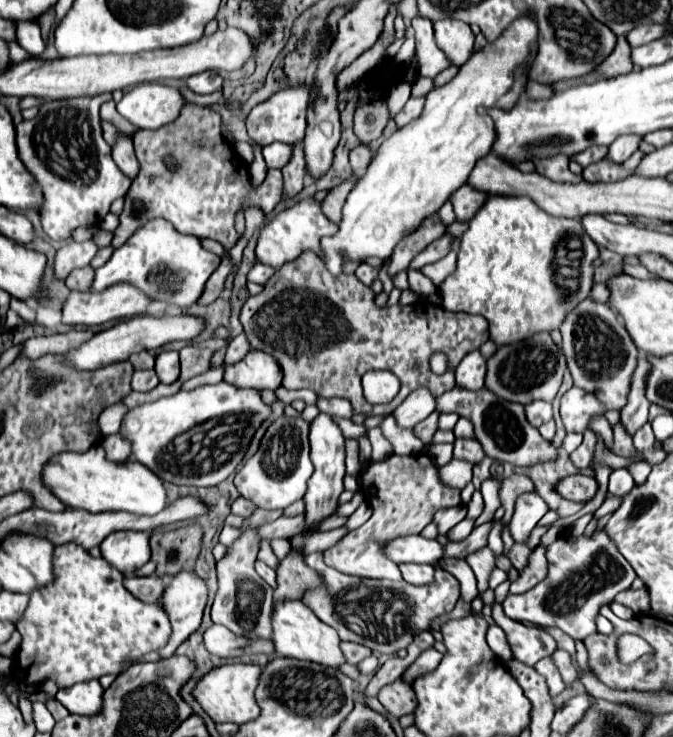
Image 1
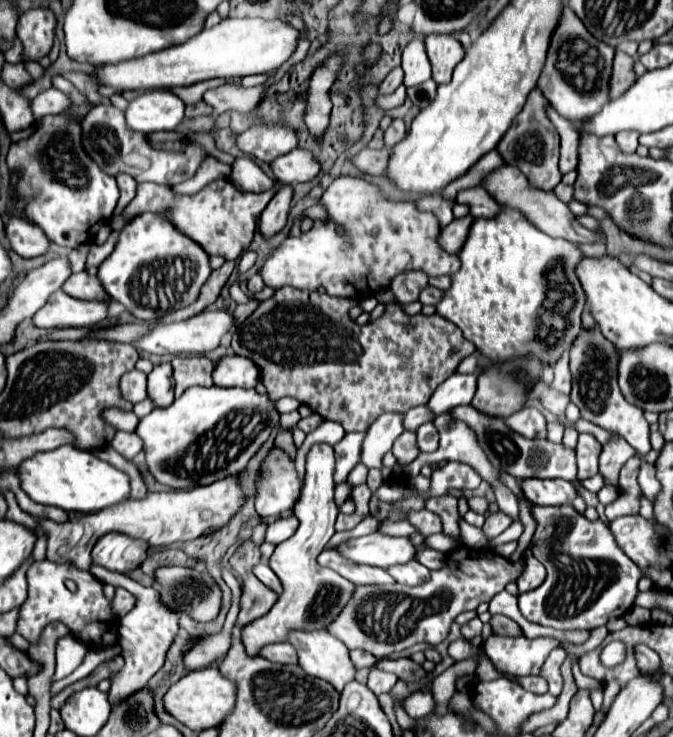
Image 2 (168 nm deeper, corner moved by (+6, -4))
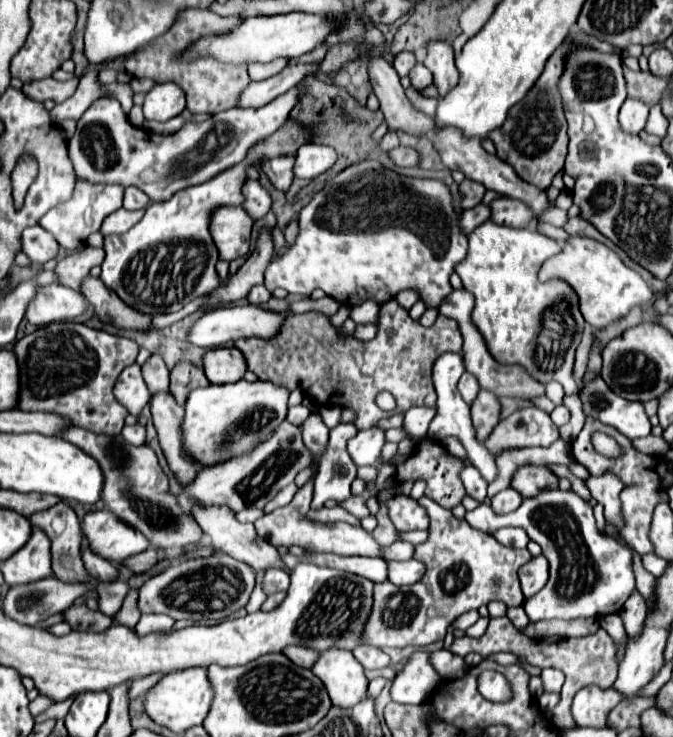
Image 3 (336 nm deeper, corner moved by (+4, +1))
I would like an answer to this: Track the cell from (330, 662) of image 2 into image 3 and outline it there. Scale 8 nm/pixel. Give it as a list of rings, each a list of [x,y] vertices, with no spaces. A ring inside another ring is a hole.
[[[343,649],[323,651],[313,667],[313,673],[323,681],[331,705],[337,709],[351,709],[351,705],[367,697],[367,677],[361,663]]]

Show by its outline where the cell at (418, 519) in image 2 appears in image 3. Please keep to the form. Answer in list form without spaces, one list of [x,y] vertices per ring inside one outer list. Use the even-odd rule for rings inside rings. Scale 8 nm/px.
[[[395,495],[393,499],[387,501],[387,507],[389,507],[389,517],[397,531],[415,531],[429,527],[429,517],[425,509],[411,497]]]

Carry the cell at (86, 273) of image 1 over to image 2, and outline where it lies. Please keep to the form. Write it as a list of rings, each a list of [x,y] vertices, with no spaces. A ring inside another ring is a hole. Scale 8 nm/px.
[[[87,272],[71,274],[71,278],[63,284],[63,292],[67,292],[73,298],[79,298],[79,300],[109,300],[109,296],[105,296],[105,290],[101,288],[99,280],[95,276],[91,278]]]

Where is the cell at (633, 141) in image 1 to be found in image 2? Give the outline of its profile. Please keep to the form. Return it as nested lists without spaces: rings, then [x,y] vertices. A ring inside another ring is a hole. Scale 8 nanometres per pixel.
[[[621,132],[621,134],[617,134],[617,144],[619,144],[621,152],[633,154],[639,146],[639,134],[637,132]]]

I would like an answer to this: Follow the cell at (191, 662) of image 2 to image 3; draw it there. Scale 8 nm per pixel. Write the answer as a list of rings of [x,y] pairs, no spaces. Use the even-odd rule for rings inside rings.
[[[147,675],[147,677],[141,677],[141,679],[135,679],[133,685],[131,685],[131,691],[129,691],[129,701],[137,699],[139,695],[145,695],[163,675]]]

